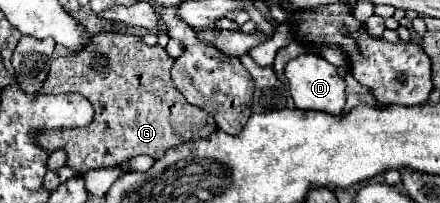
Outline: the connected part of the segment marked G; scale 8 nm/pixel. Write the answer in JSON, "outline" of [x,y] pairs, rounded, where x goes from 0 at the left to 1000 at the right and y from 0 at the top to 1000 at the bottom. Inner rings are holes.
{"outline":[[[230,153],[207,202],[211,222],[202,222],[202,241],[184,241],[184,261],[120,291],[111,320],[111,379],[98,409],[98,429],[84,448],[84,468],[180,458],[198,478],[216,537],[216,576],[198,635],[193,626],[189,635],[107,635],[84,655],[84,714],[93,714],[102,744],[120,754],[130,734],[143,734],[152,754],[148,813],[166,823],[175,872],[193,862],[207,833],[266,823],[280,793],[311,764],[339,764],[348,783],[361,783],[375,754],[375,734],[420,695],[466,685],[493,635],[484,576],[461,537],[430,517],[420,478],[407,458],[407,438],[393,419],[384,369],[393,291],[380,271],[380,251],[366,222],[339,232],[316,182],[280,172],[261,153]],[[211,281],[239,281],[243,320],[239,330],[211,320]]]}

